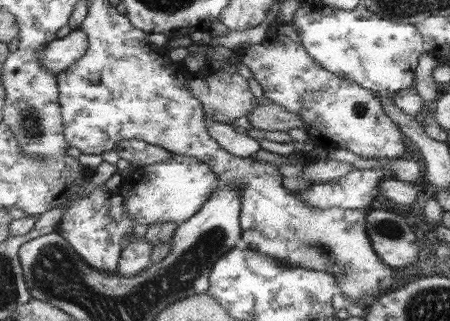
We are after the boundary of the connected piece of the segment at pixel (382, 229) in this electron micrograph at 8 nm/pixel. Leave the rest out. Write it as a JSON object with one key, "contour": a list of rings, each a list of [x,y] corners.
{"contour":[[[370,210],[368,233],[376,253],[391,267],[410,268],[420,262],[420,244],[404,216],[390,210]]]}

